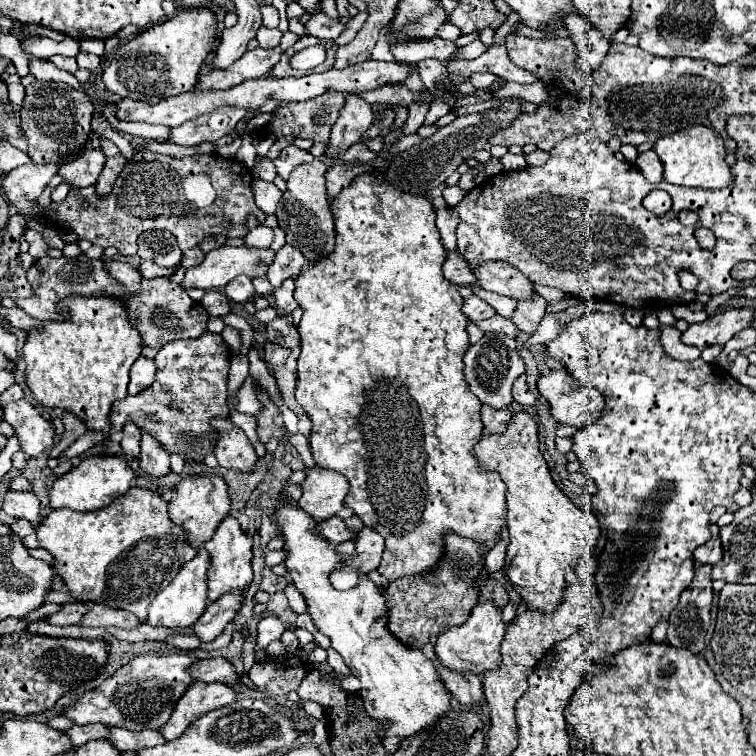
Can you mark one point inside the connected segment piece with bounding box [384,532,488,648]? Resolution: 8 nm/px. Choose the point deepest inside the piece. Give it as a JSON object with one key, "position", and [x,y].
{"position":[419,606]}

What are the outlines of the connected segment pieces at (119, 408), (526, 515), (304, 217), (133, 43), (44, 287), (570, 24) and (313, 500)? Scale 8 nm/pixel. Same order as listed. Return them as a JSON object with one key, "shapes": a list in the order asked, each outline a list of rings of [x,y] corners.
{"shapes":[[[[204,332],[198,340],[174,340],[164,344],[156,354],[156,380],[152,386],[142,390],[136,396],[126,396],[124,400],[116,400],[110,410],[110,432],[106,436],[112,436],[114,432],[120,432],[126,422],[134,422],[136,426],[148,430],[156,440],[168,450],[180,454],[184,460],[202,462],[206,454],[212,452],[212,428],[208,428],[208,420],[212,416],[228,416],[226,406],[226,380],[228,380],[228,366],[230,366],[230,352],[222,340],[220,334]]],[[[526,410],[512,416],[502,434],[482,434],[472,448],[482,470],[498,472],[508,488],[506,492],[506,524],[508,524],[508,552],[506,566],[508,580],[522,596],[528,608],[542,612],[554,612],[562,600],[566,586],[566,574],[574,572],[580,580],[592,582],[594,570],[590,562],[590,550],[596,546],[600,526],[594,514],[582,512],[574,506],[562,490],[554,484],[548,464],[538,448],[538,422]]],[[[312,160],[296,166],[286,182],[286,192],[276,206],[278,226],[286,232],[286,242],[298,248],[310,262],[326,256],[326,252],[334,248],[334,224],[324,186],[326,168],[328,166],[322,160]]],[[[186,8],[174,18],[140,32],[130,40],[124,40],[110,54],[102,80],[112,94],[144,102],[156,102],[188,92],[196,86],[200,66],[212,52],[216,42],[216,28],[218,18],[212,8]]],[[[80,254],[76,258],[44,256],[28,268],[26,276],[28,276],[28,282],[34,290],[34,298],[20,298],[20,300],[14,300],[14,302],[16,302],[18,308],[22,308],[26,314],[30,314],[36,320],[62,318],[56,310],[56,302],[60,302],[68,294],[118,294],[118,284],[104,272],[102,260],[92,260],[84,254]]],[[[570,14],[564,24],[570,32],[570,40],[576,44],[576,70],[596,72],[608,54],[610,42],[604,40],[604,36],[600,36],[600,32],[596,32],[596,28],[592,28],[580,14]]],[[[318,466],[306,470],[306,478],[300,486],[302,498],[298,506],[318,522],[332,518],[344,508],[344,498],[350,488],[344,476]]]]}

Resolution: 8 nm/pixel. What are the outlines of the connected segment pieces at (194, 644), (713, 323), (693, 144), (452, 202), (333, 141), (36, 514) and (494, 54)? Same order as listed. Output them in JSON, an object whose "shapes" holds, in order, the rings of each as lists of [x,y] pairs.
{"shapes":[[[[176,634],[176,636],[172,636],[172,638],[168,638],[166,640],[168,644],[172,644],[172,646],[176,646],[176,648],[182,648],[182,650],[196,650],[196,648],[200,648],[200,638],[196,638],[196,634]]],[[[730,308],[720,314],[708,316],[704,322],[690,324],[690,328],[682,334],[682,342],[696,346],[698,350],[704,350],[712,344],[724,344],[728,342],[736,332],[742,328],[748,328],[754,318],[754,310],[744,308]]],[[[688,124],[686,128],[662,136],[652,144],[654,152],[664,164],[664,180],[678,186],[700,186],[700,188],[724,188],[732,182],[730,166],[724,162],[726,150],[722,136],[704,126],[704,124]]],[[[458,184],[446,186],[444,192],[442,192],[442,196],[444,196],[444,200],[446,200],[448,206],[456,206],[464,198],[464,194],[466,194],[466,190],[462,190]]],[[[346,94],[346,104],[340,110],[336,124],[332,126],[326,156],[336,158],[336,154],[342,152],[344,148],[348,148],[354,142],[360,142],[362,134],[370,128],[372,120],[374,120],[372,106],[358,94]]],[[[8,490],[6,496],[4,496],[4,502],[2,502],[2,510],[8,516],[30,520],[34,524],[34,528],[42,520],[42,516],[40,516],[40,500],[32,492]]],[[[500,44],[490,46],[482,56],[474,58],[474,60],[456,60],[456,64],[452,64],[452,68],[448,68],[448,70],[454,74],[462,74],[464,78],[468,78],[474,72],[492,72],[502,80],[512,80],[518,84],[538,82],[538,76],[534,72],[528,72],[514,64],[508,58],[506,48]]]]}

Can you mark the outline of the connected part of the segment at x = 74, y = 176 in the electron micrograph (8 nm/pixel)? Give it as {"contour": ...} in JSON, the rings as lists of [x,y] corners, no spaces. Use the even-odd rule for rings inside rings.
{"contour":[[[84,148],[80,152],[80,156],[76,156],[74,160],[66,162],[64,166],[60,166],[60,174],[64,176],[64,180],[68,180],[74,188],[84,188],[90,184],[96,184],[96,178],[102,172],[104,166],[104,152],[98,148]]]}

